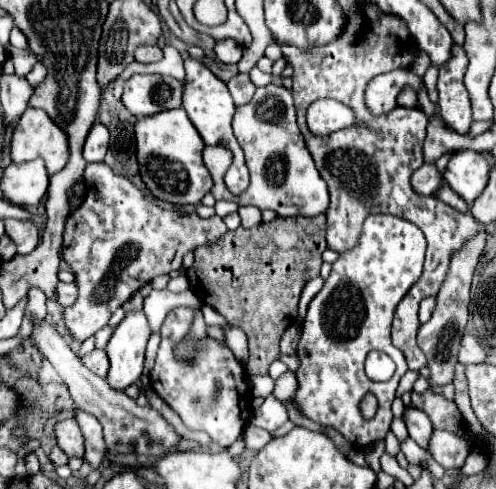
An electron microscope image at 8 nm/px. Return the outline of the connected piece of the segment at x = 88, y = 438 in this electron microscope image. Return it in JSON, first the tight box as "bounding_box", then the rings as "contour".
{"bounding_box":[75,412,107,468],"contour":[[[77,412],[75,414],[75,420],[79,422],[81,426],[81,432],[85,436],[85,460],[93,466],[93,468],[99,468],[107,456],[107,444],[103,440],[103,430],[101,430],[101,424],[97,418],[93,418],[91,414],[87,412]]]}

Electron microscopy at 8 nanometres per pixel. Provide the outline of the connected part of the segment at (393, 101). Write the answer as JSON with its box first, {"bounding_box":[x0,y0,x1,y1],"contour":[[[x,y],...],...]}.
{"bounding_box":[364,69,422,114],"contour":[[[397,69],[373,78],[367,85],[364,98],[373,114],[387,114],[397,106],[397,96],[405,86],[412,86],[419,94],[422,79],[411,70]]]}

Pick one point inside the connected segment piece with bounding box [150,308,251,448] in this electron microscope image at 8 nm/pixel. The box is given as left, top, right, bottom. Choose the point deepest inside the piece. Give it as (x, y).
(214, 376)

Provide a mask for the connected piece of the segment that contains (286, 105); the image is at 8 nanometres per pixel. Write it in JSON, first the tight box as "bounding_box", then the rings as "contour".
{"bounding_box":[213,84,329,218],"contour":[[[275,84],[257,88],[253,100],[235,110],[233,134],[237,142],[241,142],[241,148],[245,152],[251,184],[239,196],[233,196],[225,186],[217,186],[219,190],[215,188],[213,194],[217,200],[231,200],[239,206],[257,206],[259,210],[269,208],[281,218],[325,214],[329,206],[327,184],[317,172],[313,158],[303,142],[301,130],[295,120],[293,98],[287,88]]]}

